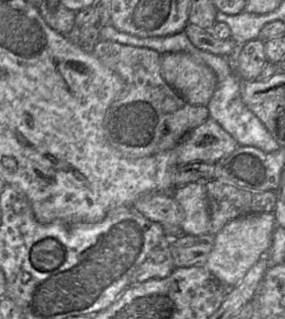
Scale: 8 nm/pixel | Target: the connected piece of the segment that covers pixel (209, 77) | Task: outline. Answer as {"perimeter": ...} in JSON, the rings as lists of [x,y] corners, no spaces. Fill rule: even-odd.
{"perimeter":[[[184,52],[160,55],[165,81],[189,104],[207,106],[217,83],[213,70]]]}

